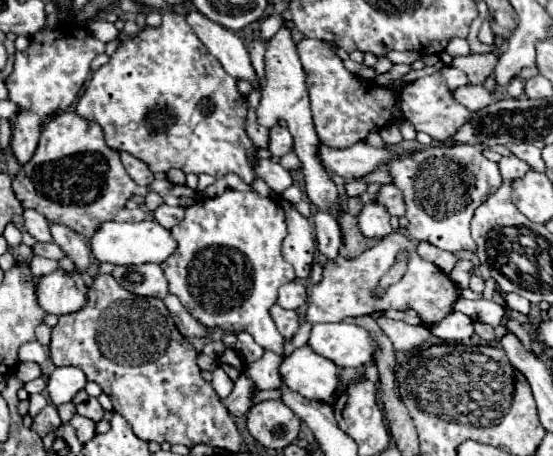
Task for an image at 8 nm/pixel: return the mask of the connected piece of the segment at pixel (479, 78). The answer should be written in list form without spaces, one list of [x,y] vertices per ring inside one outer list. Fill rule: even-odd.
[[[470,54],[466,58],[454,58],[452,66],[460,68],[468,76],[468,84],[482,86],[488,78],[488,74],[494,70],[498,58],[494,54]]]

